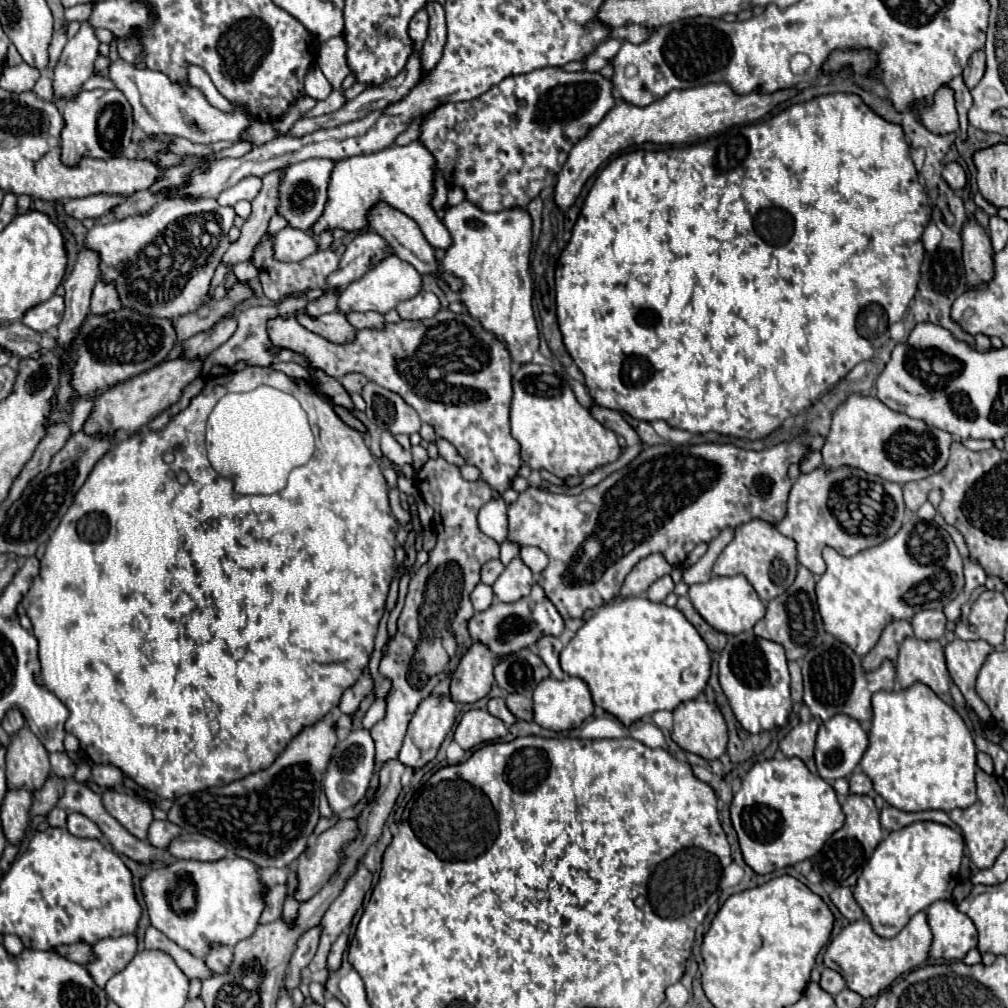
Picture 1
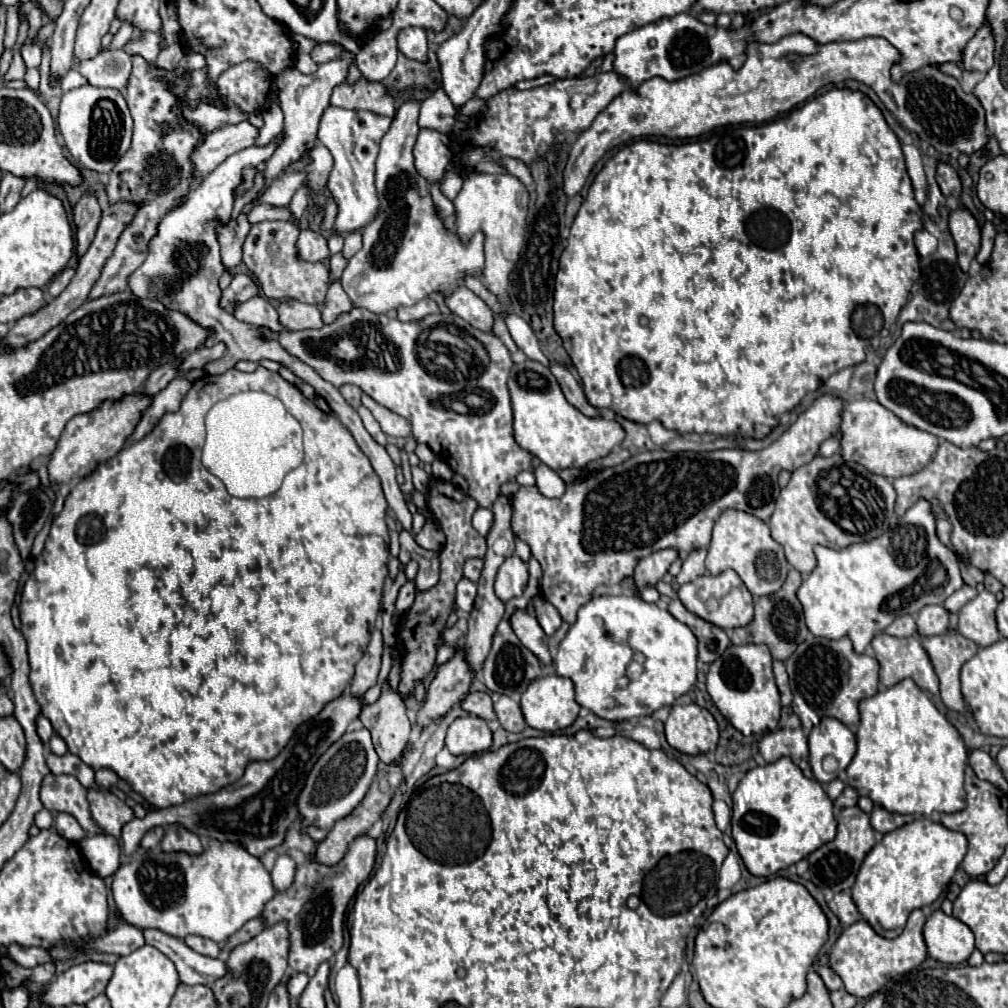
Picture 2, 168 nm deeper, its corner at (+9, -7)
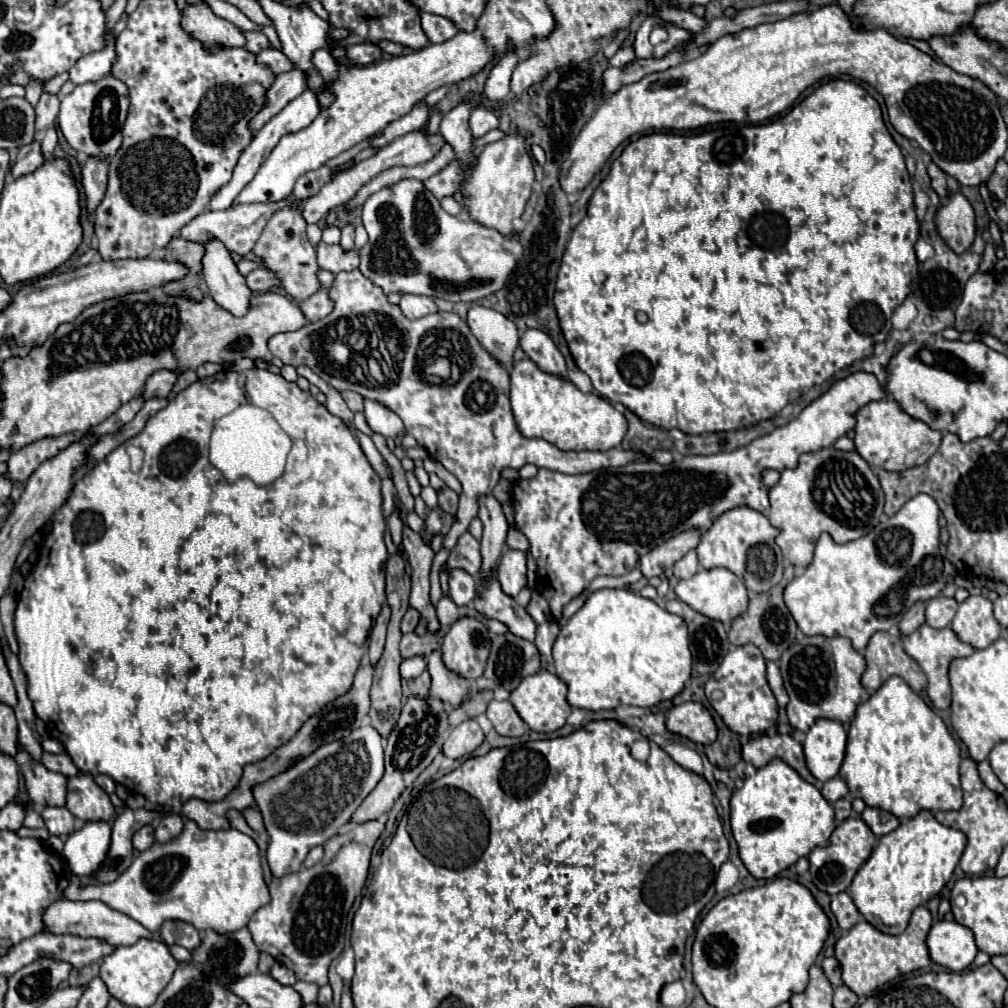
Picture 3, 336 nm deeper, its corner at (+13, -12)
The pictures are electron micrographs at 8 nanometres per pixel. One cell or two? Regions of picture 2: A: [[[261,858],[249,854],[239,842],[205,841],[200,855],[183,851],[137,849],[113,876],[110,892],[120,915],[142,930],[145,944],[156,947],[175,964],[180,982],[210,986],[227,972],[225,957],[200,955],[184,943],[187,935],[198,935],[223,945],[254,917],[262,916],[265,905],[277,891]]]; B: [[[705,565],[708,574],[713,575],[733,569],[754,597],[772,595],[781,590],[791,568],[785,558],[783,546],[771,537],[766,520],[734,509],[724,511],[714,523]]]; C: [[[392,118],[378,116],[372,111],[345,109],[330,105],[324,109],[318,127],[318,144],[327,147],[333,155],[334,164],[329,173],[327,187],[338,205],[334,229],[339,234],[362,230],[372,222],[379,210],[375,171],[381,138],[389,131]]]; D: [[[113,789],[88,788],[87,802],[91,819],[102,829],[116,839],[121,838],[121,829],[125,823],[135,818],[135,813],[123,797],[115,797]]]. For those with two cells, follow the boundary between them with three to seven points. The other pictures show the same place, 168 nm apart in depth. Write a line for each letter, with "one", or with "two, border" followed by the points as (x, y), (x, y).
A: two, border (142, 930), (148, 927), (156, 928), (182, 940)
B: one
C: one
D: one

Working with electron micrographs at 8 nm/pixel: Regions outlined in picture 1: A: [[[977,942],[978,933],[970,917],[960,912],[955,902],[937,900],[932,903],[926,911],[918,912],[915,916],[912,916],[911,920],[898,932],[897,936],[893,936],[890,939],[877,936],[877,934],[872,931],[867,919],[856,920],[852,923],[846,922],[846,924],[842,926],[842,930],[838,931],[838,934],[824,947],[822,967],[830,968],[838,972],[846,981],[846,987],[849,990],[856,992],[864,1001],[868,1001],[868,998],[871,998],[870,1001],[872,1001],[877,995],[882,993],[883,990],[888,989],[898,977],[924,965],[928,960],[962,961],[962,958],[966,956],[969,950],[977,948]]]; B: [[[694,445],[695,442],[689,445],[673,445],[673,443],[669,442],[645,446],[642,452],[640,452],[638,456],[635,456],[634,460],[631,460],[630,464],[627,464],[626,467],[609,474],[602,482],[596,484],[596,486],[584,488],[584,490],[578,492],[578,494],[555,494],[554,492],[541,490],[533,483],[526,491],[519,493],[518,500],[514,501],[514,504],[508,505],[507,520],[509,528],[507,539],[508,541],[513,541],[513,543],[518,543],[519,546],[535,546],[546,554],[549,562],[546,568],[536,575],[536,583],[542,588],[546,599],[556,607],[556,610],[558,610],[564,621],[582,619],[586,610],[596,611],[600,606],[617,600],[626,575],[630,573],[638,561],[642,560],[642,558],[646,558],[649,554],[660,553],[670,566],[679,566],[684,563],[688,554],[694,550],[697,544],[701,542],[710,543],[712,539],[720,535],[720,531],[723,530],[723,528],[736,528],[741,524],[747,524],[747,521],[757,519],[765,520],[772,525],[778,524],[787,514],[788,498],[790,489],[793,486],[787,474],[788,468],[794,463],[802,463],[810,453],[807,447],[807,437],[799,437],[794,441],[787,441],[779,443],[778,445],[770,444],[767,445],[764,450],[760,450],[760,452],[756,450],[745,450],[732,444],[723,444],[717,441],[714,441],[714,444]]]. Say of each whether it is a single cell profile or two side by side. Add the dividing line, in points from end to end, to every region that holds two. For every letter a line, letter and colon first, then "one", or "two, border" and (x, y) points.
A: two, border (925, 911), (926, 920), (932, 934), (928, 949), (929, 959)
B: one

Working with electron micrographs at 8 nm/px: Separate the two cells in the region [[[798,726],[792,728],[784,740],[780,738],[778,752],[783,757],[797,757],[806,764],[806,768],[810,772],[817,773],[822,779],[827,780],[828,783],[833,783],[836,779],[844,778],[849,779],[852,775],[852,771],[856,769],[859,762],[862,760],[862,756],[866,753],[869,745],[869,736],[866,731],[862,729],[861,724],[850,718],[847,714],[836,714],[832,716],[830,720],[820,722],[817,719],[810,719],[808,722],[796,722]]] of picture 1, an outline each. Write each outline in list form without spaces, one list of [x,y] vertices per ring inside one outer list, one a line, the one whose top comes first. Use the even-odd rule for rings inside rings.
[[[836,714],[830,720],[819,723],[814,751],[817,774],[828,783],[836,779],[849,779],[856,769],[869,745],[869,736],[861,724],[847,714]]]
[[[810,719],[808,722],[796,722],[798,726],[792,728],[784,740],[780,738],[778,752],[783,757],[797,757],[806,764],[810,772],[817,773],[814,751],[816,735],[820,720]]]

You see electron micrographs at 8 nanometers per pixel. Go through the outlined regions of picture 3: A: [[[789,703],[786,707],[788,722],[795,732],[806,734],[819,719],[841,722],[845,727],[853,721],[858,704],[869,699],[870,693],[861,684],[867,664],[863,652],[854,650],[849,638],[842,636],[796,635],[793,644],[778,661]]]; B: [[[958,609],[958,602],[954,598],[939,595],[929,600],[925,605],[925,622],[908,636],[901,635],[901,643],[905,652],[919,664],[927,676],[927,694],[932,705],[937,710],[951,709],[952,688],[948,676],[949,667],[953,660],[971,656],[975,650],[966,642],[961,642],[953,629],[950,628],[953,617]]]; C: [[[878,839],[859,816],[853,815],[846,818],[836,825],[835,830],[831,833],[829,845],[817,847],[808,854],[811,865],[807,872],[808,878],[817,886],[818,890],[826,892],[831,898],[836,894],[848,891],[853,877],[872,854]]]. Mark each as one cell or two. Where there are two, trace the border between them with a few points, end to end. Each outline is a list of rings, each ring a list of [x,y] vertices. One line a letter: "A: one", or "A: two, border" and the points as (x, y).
A: one
B: two, border (923, 623), (936, 629), (949, 627)
C: one

